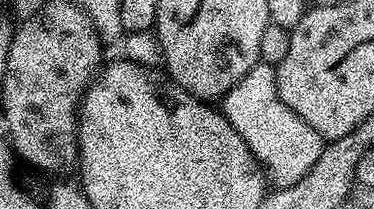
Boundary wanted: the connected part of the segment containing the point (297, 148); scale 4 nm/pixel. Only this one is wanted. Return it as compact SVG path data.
M257 63L222 99L222 112L228 122L242 135L246 147L256 158L256 164L273 181L277 190L289 189L301 181L318 163L325 147L325 138L310 127L278 95L276 71L273 66Z

